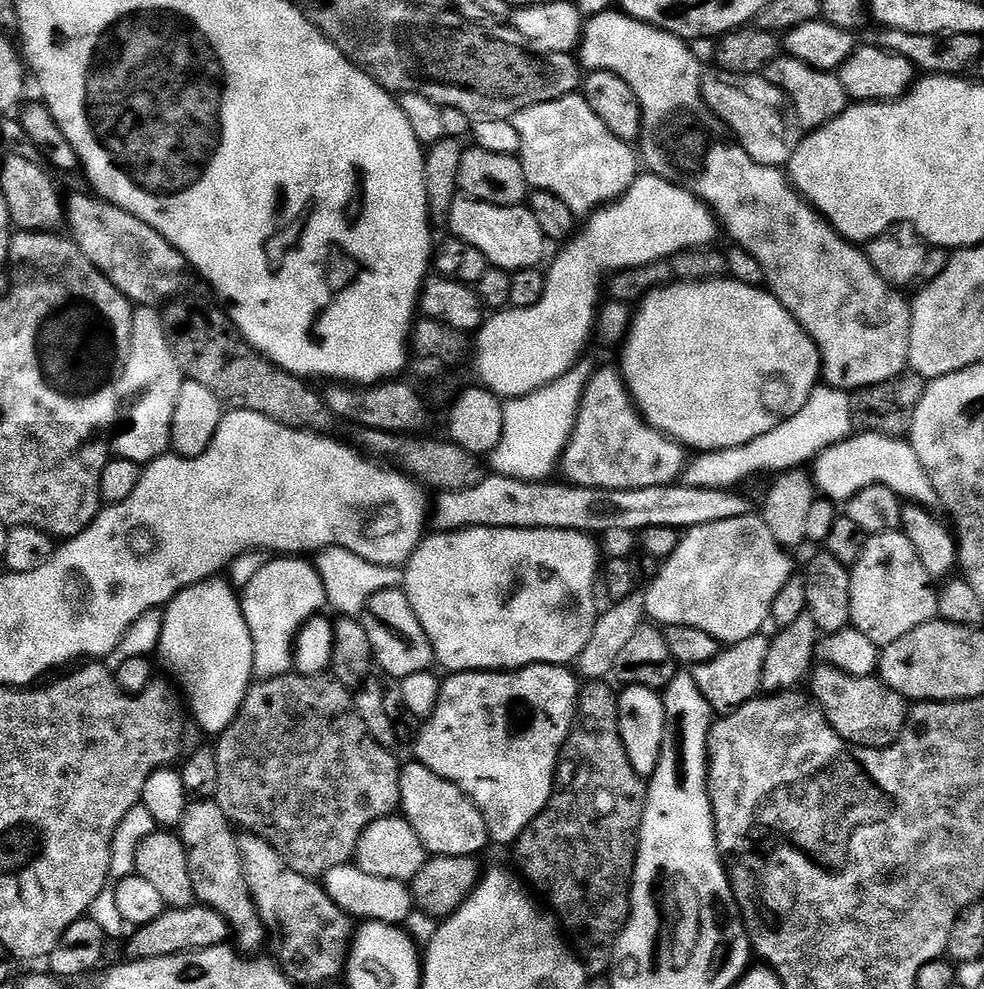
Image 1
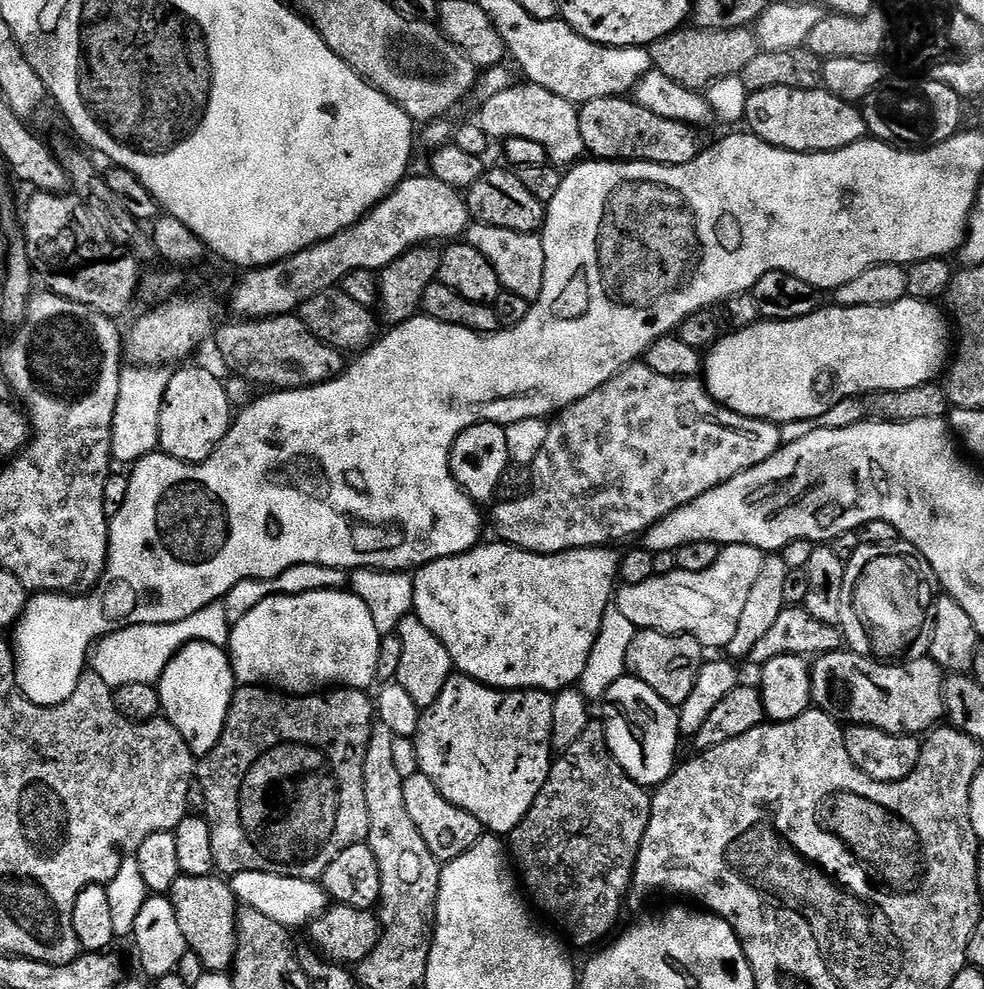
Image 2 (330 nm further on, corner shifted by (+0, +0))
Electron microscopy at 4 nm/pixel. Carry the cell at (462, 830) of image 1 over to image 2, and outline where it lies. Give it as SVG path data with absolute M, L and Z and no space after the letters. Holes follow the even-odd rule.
M415 772L410 778L404 780L402 786L402 795L406 798L406 810L410 813L410 819L413 820L414 826L418 826L418 834L422 834L426 846L430 846L430 854L441 862L457 860L466 854L485 835L486 829L474 814L454 806L434 786L434 782L425 772Z

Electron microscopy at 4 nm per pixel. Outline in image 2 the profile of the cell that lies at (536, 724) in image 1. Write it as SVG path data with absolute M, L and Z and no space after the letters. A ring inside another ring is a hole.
M453 674L442 686L438 702L423 709L420 725L414 737L420 771L425 772L438 786L447 800L462 810L474 814L489 833L507 837L526 818L534 798L548 781L552 769L552 723L554 722L554 696L550 692L505 690L479 684L463 674Z

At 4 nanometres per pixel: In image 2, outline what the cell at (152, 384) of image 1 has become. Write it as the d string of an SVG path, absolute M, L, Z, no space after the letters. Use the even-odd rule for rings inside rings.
M128 366L121 371L118 386L118 406L114 410L112 427L112 458L117 465L131 466L160 447L158 422L162 414L162 402L172 372L167 367L145 368Z

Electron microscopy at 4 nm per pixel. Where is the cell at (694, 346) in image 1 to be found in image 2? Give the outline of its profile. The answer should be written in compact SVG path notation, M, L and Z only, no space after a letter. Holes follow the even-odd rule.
M905 298L894 302L890 306L854 306L842 308L839 306L821 306L814 314L806 314L806 318L794 318L793 320L764 320L757 322L741 332L729 332L721 335L710 348L706 359L702 364L702 380L708 393L719 404L724 404L730 410L734 410L743 416L758 418L759 420L771 420L774 424L789 424L795 420L819 420L830 406L838 406L846 398L855 396L863 398L869 392L885 392L886 390L910 390L914 386L933 383L945 371L950 360L950 344L948 348L948 332L950 336L950 324L945 313L936 309L935 303L926 300L913 300Z

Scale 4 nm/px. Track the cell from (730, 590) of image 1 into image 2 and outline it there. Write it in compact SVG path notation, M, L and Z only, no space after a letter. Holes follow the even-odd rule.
M726 544L721 547L718 562L714 562L710 570L677 570L665 576L651 576L641 584L623 585L615 593L614 603L630 618L637 630L649 628L659 632L679 632L692 636L705 649L724 650L738 630L742 609L750 598L754 581L762 571L764 557L765 553L754 546Z

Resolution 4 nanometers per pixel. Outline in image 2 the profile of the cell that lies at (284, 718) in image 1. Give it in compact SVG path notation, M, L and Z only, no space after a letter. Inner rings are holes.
M240 686L232 696L232 709L224 723L222 734L214 746L197 763L194 773L198 788L204 791L204 808L210 826L210 838L214 846L214 862L217 869L225 877L237 876L240 872L265 872L266 874L282 874L290 878L319 881L324 875L326 866L342 854L342 850L350 850L350 846L367 841L370 830L370 814L366 810L366 786L362 766L366 762L366 746L370 742L370 734L374 723L374 700L363 688L333 687L319 694L293 696L267 686Z

